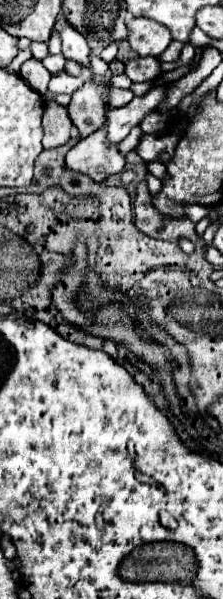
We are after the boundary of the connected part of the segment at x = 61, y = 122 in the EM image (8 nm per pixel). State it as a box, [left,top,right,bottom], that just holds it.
[42,101,72,149]

